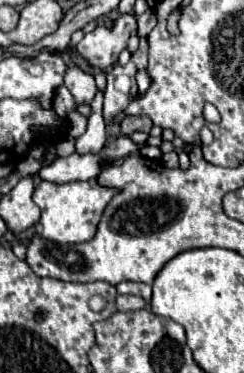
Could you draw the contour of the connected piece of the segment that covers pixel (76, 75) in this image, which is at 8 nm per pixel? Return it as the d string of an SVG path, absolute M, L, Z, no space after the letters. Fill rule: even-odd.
M69 66L65 72L65 86L75 96L77 104L91 104L93 96L97 94L93 74L83 72L79 66Z

